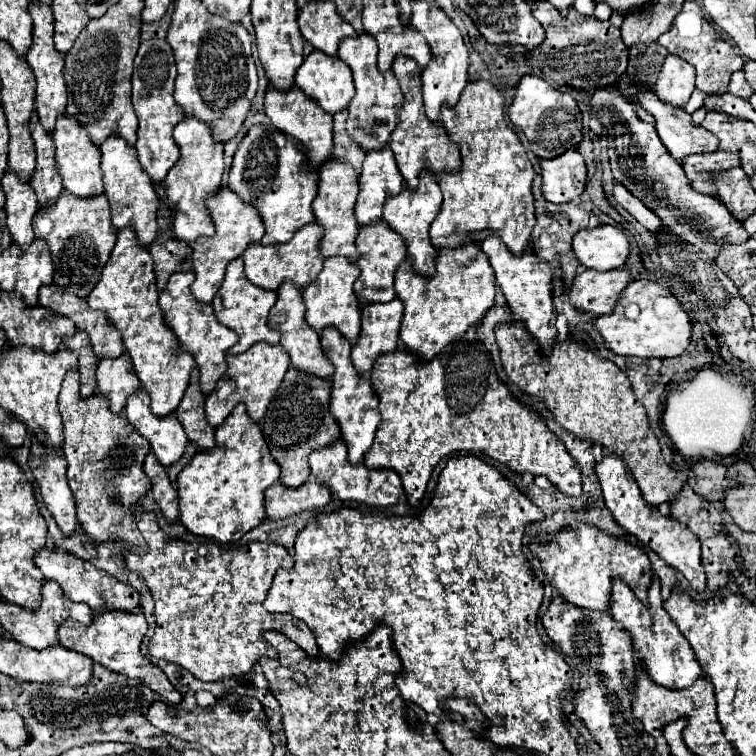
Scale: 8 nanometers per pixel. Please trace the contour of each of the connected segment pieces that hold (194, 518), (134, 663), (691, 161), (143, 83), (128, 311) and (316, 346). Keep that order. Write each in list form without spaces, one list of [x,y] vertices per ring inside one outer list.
[[[235,407],[233,415],[215,431],[215,447],[197,451],[177,475],[179,519],[193,535],[235,543],[265,519],[263,493],[279,481],[279,473],[281,467],[277,467],[261,427],[245,415],[245,407]]]
[[[95,611],[93,613],[93,623],[89,627],[83,627],[81,623],[69,619],[65,623],[61,623],[59,627],[59,643],[71,651],[79,651],[87,657],[91,657],[95,663],[101,663],[103,667],[121,673],[125,677],[131,679],[139,679],[141,683],[145,683],[147,687],[151,687],[155,693],[159,693],[165,701],[169,703],[181,703],[181,695],[179,691],[175,691],[175,687],[169,683],[167,675],[155,667],[149,659],[141,657],[141,641],[147,633],[147,619],[143,613],[129,613],[129,611]]]
[[[717,151],[717,153],[705,153],[705,155],[689,155],[681,159],[681,165],[685,169],[685,175],[689,175],[689,181],[695,191],[715,195],[715,181],[711,175],[719,171],[727,171],[729,167],[741,165],[739,157],[733,153]]]
[[[149,39],[143,41],[139,47],[139,53],[135,57],[135,69],[133,69],[133,105],[135,113],[139,117],[139,129],[137,129],[137,151],[139,151],[139,163],[149,173],[153,183],[159,183],[165,179],[169,169],[179,159],[179,147],[173,139],[173,127],[185,117],[181,111],[181,105],[173,99],[173,81],[177,77],[173,51],[167,43],[167,39]]]
[[[131,227],[119,231],[111,259],[105,265],[101,279],[95,285],[95,289],[89,293],[87,301],[93,309],[105,311],[111,323],[121,331],[127,353],[133,359],[133,369],[141,385],[151,395],[151,411],[157,417],[167,417],[177,409],[179,401],[183,399],[195,363],[193,363],[193,355],[183,351],[173,331],[169,331],[157,299],[159,299],[159,291],[157,291],[157,279],[153,273],[153,259],[149,255],[149,249],[137,243],[137,235]]]
[[[283,283],[281,291],[277,291],[277,295],[279,295],[277,303],[273,305],[273,309],[269,313],[269,327],[279,327],[281,345],[287,349],[287,353],[291,357],[291,365],[305,373],[329,379],[333,375],[333,365],[329,363],[329,359],[325,359],[325,353],[321,351],[319,333],[313,331],[305,323],[305,303],[301,299],[301,291],[297,291],[297,287],[293,287],[291,283]]]

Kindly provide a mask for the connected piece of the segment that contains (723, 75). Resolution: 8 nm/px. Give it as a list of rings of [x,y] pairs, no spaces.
[[[685,1],[681,13],[673,21],[673,27],[659,37],[659,43],[667,47],[669,53],[679,55],[681,59],[685,59],[697,69],[697,89],[707,93],[713,93],[719,87],[727,87],[731,73],[735,73],[737,69],[743,69],[745,65],[741,55],[737,55],[735,49],[725,39],[721,39],[721,35],[713,29],[713,25],[703,15],[701,7],[693,1]]]

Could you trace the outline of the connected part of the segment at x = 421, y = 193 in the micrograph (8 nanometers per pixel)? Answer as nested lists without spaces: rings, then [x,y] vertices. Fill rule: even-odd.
[[[421,175],[421,183],[419,183],[417,191],[405,191],[403,189],[399,195],[389,195],[389,199],[385,201],[385,207],[383,207],[383,219],[407,243],[409,259],[413,263],[413,269],[417,273],[425,275],[425,277],[435,273],[437,249],[433,247],[433,243],[429,243],[429,225],[437,217],[439,207],[441,207],[441,189],[439,189],[439,185],[435,181],[435,175]]]

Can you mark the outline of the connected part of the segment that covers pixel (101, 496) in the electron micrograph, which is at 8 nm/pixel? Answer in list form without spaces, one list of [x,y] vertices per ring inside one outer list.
[[[77,369],[65,375],[59,393],[59,411],[63,415],[63,453],[67,457],[69,487],[77,501],[77,519],[85,533],[95,541],[121,539],[127,543],[137,543],[141,533],[133,529],[133,511],[139,499],[151,487],[147,475],[143,473],[143,461],[149,453],[149,441],[133,427],[125,415],[113,415],[109,411],[109,401],[101,393],[91,395],[91,399],[81,399],[81,381]]]

